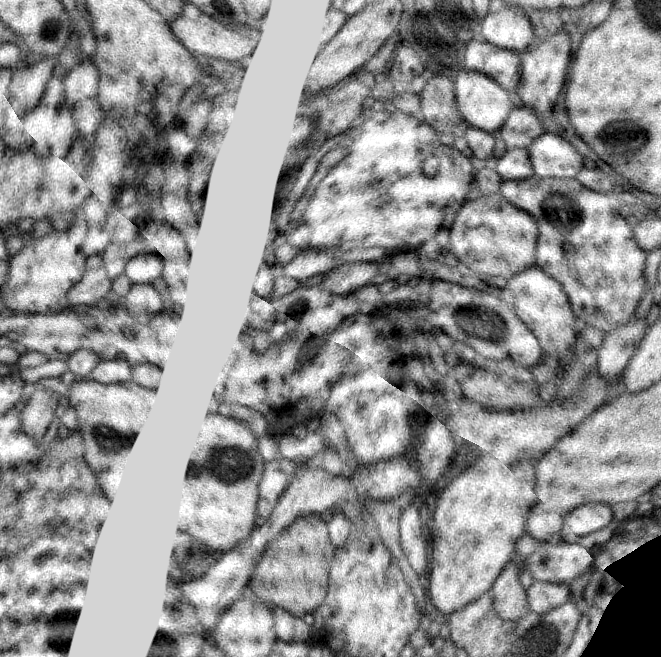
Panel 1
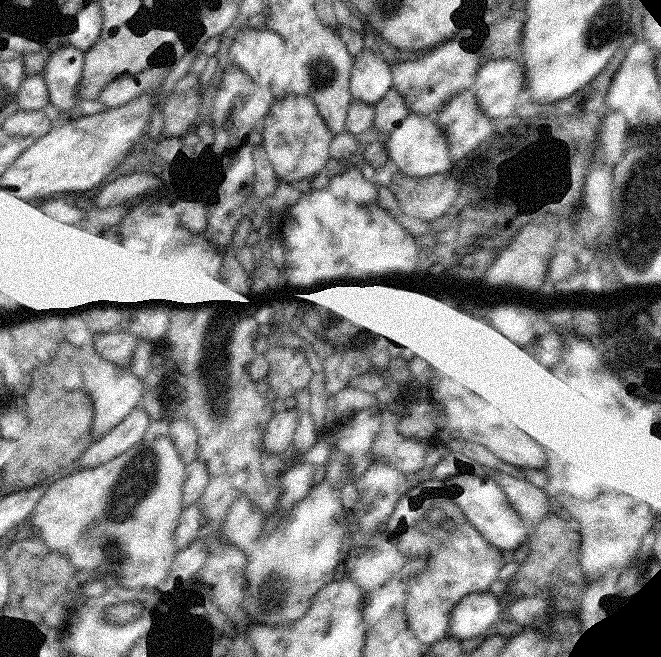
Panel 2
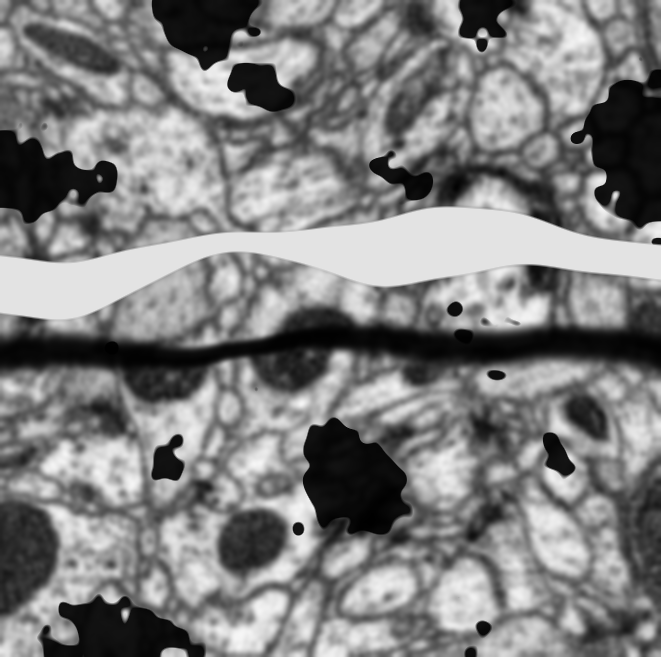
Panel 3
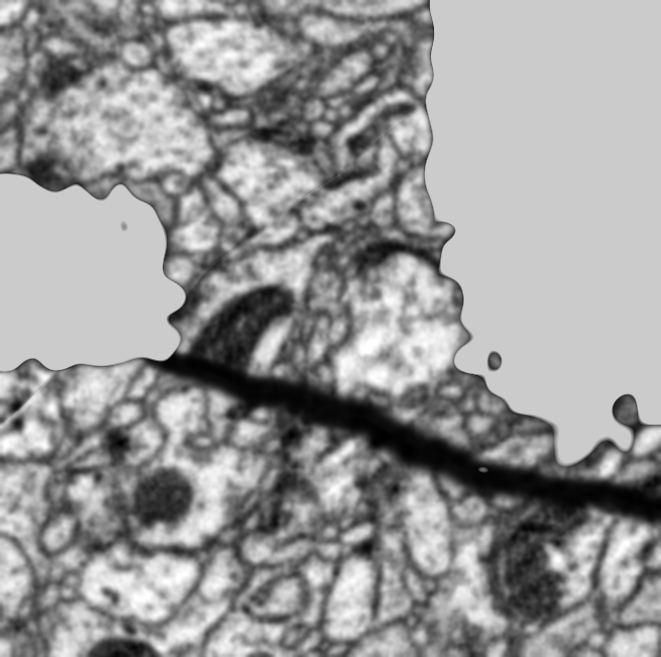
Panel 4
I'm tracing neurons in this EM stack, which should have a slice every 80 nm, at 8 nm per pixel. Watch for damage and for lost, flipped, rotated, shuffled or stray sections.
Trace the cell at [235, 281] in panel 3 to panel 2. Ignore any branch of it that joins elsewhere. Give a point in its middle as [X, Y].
[115, 394]

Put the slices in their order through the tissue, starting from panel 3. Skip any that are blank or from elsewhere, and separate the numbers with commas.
3, 4, 2, 1

